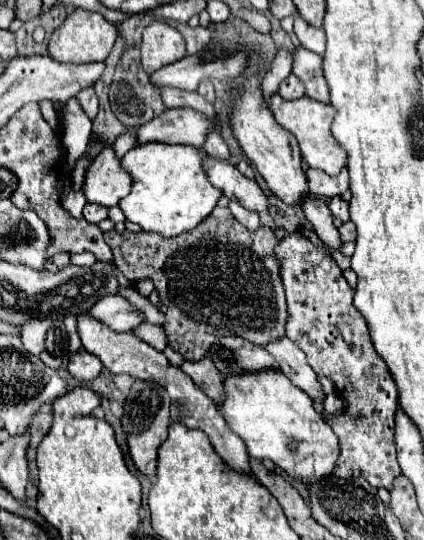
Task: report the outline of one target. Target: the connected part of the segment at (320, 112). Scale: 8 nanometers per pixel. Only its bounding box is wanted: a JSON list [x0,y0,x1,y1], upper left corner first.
[269,94,345,176]

